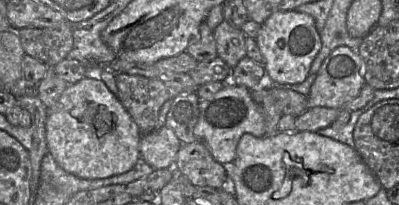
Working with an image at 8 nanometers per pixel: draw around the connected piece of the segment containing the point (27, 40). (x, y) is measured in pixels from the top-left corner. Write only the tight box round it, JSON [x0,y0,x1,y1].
[16,20,73,67]

